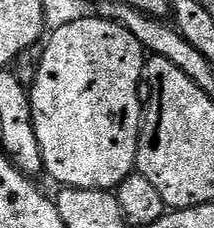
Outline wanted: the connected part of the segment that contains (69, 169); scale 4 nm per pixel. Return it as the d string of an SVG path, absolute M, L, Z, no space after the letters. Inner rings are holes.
M92 16L92 18L75 18L72 22L67 22L64 26L57 27L56 30L52 32L51 39L49 38L50 34L43 46L43 59L41 60L41 68L37 72L37 80L35 81L34 86L30 87L31 107L33 108L33 124L35 125L35 131L37 132L37 144L41 144L41 156L43 157L43 169L46 177L49 176L53 181L59 182L55 184L58 184L60 187L72 186L73 188L101 188L102 190L114 191L115 187L121 184L121 180L128 178L135 170L135 157L139 151L139 127L143 121L143 115L145 113L145 106L141 101L141 94L139 98L139 86L141 90L141 83L145 78L145 51L143 49L143 45L138 42L138 40L136 40L125 28L121 28L117 23L110 22L109 20L105 20L98 16Z

